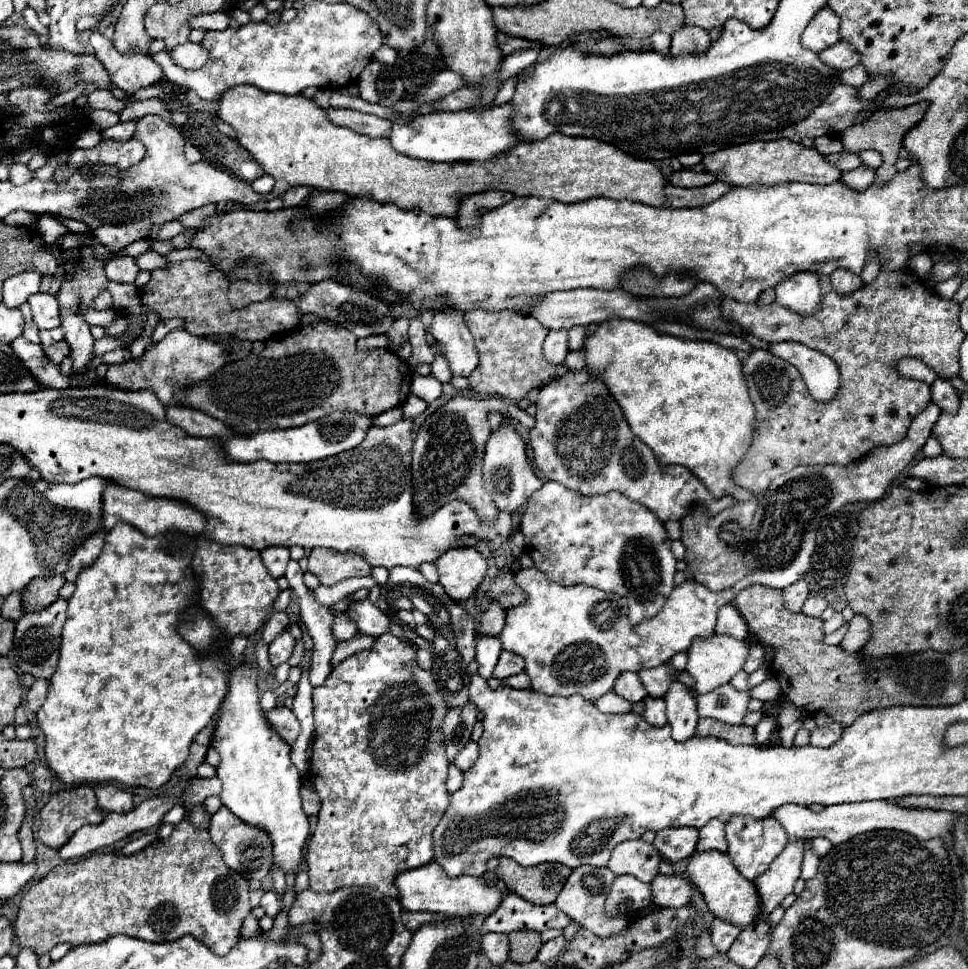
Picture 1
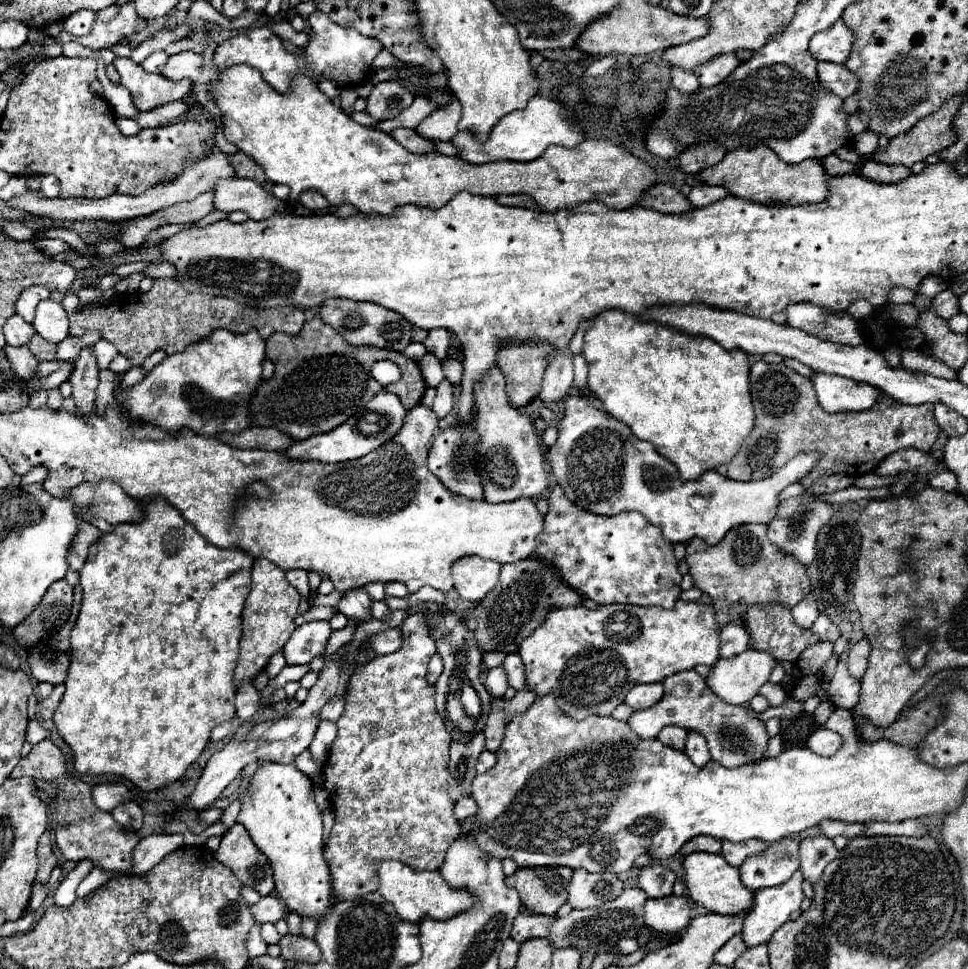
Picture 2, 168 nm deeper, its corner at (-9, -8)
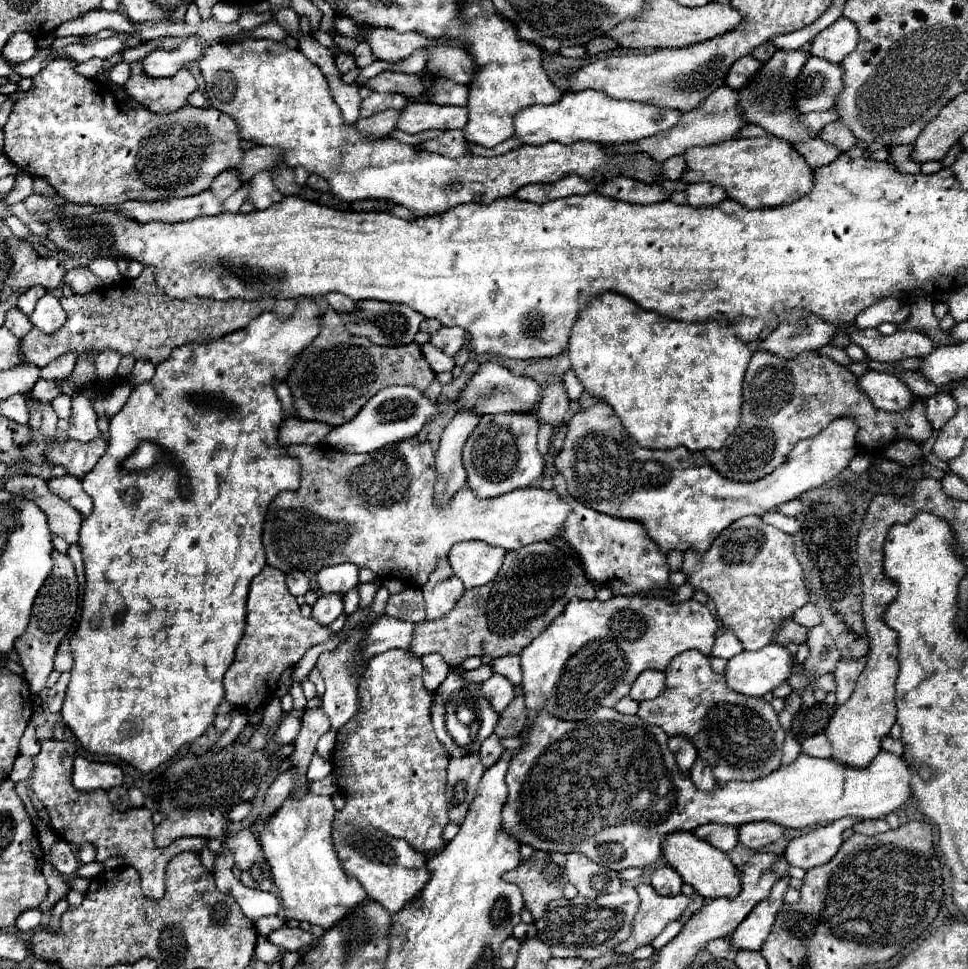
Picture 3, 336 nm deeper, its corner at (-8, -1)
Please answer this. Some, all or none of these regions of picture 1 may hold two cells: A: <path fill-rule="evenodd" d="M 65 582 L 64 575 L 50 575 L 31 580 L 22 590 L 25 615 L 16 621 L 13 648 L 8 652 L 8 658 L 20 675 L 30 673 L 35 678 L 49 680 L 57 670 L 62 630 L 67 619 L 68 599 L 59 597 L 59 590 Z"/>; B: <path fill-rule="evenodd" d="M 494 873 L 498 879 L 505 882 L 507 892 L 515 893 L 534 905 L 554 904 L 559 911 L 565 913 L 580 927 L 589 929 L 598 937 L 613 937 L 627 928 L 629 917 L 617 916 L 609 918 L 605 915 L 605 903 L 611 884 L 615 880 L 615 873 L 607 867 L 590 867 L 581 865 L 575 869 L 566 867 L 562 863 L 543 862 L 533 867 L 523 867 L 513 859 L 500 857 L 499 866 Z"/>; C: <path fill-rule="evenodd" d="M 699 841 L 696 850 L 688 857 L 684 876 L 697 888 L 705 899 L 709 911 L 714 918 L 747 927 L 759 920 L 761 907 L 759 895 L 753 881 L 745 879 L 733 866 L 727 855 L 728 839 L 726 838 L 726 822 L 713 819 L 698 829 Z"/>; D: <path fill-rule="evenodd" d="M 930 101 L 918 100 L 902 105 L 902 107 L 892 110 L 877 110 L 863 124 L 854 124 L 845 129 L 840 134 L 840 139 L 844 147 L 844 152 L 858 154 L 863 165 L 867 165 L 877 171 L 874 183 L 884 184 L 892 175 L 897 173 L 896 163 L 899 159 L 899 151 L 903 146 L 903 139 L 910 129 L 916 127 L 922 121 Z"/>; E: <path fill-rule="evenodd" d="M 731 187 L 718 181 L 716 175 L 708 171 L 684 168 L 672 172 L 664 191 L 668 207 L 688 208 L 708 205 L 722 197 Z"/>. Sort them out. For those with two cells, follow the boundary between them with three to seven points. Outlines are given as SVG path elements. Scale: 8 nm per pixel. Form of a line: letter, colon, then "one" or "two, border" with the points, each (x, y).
A: two, border (58, 596), (43, 609), (25, 613)
B: two, border (572, 870), (564, 880), (554, 903)
C: two, border (696, 850), (714, 849), (726, 853)
D: two, border (857, 153), (866, 148), (876, 150), (882, 160), (877, 170)
E: two, border (717, 180), (704, 186), (694, 187), (675, 186), (668, 181)

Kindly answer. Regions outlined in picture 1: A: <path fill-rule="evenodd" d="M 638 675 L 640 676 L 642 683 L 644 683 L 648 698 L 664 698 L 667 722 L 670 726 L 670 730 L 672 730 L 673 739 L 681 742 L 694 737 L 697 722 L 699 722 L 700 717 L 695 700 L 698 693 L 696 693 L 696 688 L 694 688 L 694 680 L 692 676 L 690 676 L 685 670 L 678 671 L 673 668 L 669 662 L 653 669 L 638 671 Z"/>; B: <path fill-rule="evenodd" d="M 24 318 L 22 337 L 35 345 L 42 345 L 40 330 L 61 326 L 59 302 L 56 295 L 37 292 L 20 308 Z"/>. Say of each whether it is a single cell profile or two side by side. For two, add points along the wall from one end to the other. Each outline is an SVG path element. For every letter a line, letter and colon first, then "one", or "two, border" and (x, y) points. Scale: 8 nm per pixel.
A: two, border (664, 697), (668, 688), (675, 681), (679, 681), (694, 698)
B: two, border (28, 302), (33, 322), (39, 330)

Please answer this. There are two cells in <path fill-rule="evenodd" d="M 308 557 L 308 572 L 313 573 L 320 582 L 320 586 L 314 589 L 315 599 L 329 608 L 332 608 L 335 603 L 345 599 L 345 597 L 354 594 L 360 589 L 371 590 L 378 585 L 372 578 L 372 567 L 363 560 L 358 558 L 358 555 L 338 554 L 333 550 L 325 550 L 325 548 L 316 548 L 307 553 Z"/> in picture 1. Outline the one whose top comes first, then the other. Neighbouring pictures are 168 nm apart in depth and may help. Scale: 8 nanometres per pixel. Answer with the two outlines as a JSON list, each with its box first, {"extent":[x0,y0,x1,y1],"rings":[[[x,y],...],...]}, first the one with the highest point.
[{"extent":[307,548,372,586],"rings":[[[316,548],[308,551],[307,557],[308,572],[319,579],[320,585],[333,586],[350,578],[372,576],[372,567],[358,555]]]},{"extent":[314,576,378,608],"rings":[[[361,576],[358,578],[350,578],[343,582],[336,583],[333,586],[320,585],[314,589],[315,599],[329,608],[332,608],[335,603],[345,599],[345,597],[354,594],[360,589],[371,590],[378,585],[372,576]]]}]

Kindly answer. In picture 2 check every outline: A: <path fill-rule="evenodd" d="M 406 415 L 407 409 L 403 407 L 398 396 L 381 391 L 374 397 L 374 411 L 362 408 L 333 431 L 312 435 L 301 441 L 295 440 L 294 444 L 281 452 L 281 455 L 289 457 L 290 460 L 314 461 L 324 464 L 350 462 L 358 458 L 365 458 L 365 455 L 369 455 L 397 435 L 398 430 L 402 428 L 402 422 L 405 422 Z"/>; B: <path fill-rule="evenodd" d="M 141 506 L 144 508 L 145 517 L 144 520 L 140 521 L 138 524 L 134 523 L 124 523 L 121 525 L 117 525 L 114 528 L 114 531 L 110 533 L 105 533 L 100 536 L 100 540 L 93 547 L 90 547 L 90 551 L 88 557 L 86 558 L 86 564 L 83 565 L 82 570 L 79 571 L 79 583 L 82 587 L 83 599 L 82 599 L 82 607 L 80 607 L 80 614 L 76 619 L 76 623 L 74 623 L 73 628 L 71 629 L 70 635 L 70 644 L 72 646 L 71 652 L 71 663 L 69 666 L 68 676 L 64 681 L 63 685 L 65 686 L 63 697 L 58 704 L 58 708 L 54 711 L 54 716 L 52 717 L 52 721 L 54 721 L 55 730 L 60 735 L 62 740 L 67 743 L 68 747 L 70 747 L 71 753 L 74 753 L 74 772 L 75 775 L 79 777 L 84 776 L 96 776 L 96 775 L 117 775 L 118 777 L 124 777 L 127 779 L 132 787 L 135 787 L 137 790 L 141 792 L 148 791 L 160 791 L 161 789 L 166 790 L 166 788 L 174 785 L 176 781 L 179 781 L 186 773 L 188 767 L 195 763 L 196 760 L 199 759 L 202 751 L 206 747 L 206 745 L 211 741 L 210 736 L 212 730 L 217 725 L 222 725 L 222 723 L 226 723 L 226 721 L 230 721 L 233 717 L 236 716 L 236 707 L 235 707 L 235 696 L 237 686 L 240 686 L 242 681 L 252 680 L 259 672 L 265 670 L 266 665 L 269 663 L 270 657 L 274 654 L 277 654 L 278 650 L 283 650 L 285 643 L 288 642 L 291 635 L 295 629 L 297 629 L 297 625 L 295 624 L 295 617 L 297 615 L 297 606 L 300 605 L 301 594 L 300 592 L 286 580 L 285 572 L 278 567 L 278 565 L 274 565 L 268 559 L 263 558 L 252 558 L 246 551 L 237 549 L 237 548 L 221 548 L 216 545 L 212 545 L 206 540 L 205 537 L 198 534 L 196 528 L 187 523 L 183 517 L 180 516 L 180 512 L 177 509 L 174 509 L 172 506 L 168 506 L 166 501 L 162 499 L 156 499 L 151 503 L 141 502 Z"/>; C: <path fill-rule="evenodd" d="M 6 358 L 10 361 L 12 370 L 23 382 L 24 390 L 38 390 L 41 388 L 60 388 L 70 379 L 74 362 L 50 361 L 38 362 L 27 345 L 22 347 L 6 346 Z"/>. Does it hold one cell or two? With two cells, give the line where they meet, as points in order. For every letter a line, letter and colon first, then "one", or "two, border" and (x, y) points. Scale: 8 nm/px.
A: one
B: two, border (255, 558), (250, 570), (249, 590), (240, 614), (241, 635), (233, 674), (236, 686)
C: two, border (39, 362), (35, 377), (30, 381), (23, 382)

